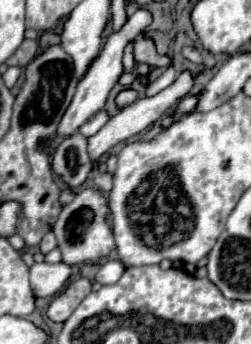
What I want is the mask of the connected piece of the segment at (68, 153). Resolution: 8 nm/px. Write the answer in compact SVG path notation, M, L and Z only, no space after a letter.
M80 132L64 138L54 154L52 154L52 170L70 186L70 188L76 188L80 186L88 172L92 170L92 162L88 158L88 152L86 152L86 136L82 136Z

